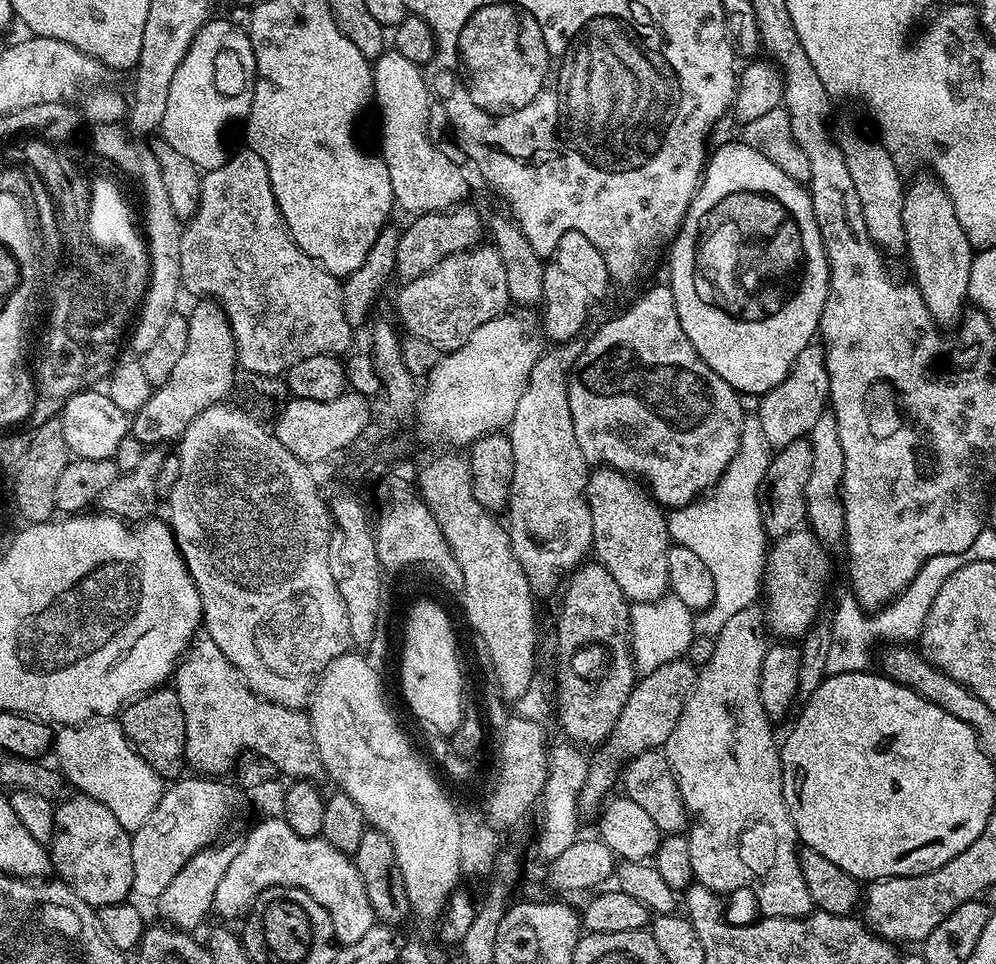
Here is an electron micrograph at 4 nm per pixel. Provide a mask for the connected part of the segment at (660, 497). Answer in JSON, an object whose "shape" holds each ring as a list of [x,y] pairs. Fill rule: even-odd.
{"shape":[[[667,283],[652,288],[641,300],[636,300],[621,316],[608,320],[589,339],[583,341],[584,349],[581,356],[574,362],[568,378],[568,392],[570,414],[573,416],[574,434],[577,435],[578,444],[582,448],[582,454],[592,466],[607,466],[616,468],[633,478],[639,478],[646,485],[651,497],[657,504],[665,509],[682,508],[691,504],[701,494],[707,493],[717,482],[726,470],[740,445],[740,431],[744,428],[746,411],[740,405],[741,393],[731,388],[694,350],[690,338],[686,338],[686,330],[682,330],[682,322],[678,322],[678,310],[674,306],[674,294]]]}

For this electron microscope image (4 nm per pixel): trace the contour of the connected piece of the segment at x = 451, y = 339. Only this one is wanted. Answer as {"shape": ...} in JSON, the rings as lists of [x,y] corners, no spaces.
{"shape":[[[491,242],[442,258],[429,272],[407,281],[403,287],[396,300],[401,322],[411,335],[420,336],[440,350],[461,348],[471,332],[496,316],[505,315],[504,307],[510,304],[502,254]]]}

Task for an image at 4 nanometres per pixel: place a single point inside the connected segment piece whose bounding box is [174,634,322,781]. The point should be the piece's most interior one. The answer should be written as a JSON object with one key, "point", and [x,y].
{"point":[217,703]}

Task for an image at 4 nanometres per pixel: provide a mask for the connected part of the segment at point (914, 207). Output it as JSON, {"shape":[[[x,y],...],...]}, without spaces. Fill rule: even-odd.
{"shape":[[[932,174],[920,176],[913,184],[909,183],[904,189],[904,209],[902,210],[904,223],[904,243],[906,257],[912,263],[912,276],[916,289],[922,294],[926,302],[926,310],[941,326],[955,326],[965,315],[968,287],[970,286],[970,266],[974,249],[966,238],[966,230],[962,230],[962,222],[958,222],[958,214],[954,214],[954,202],[946,194],[943,185]]]}

